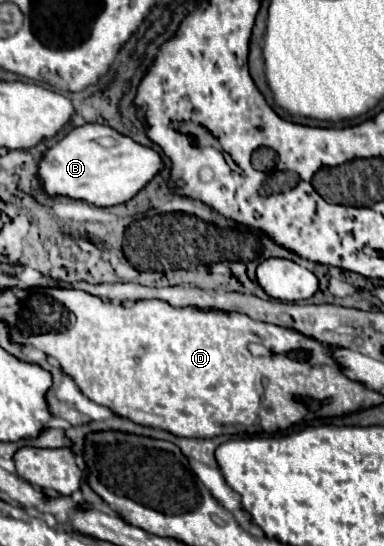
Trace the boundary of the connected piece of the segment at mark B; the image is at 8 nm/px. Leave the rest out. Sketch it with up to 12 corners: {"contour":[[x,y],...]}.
{"contour":[[104,124],[72,128],[44,152],[46,196],[130,200],[160,154]]}

